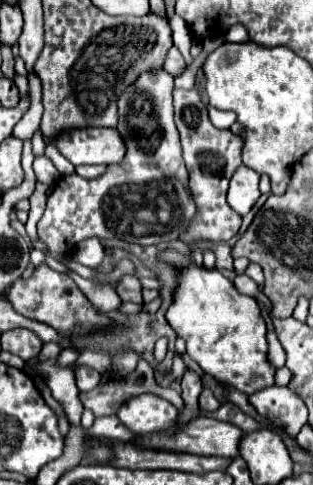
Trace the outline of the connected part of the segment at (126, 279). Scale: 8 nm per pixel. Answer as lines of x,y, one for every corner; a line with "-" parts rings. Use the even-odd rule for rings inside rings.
121,276
117,286
115,286
115,292
119,294
119,298
123,302
137,302
141,304
141,284
135,276

